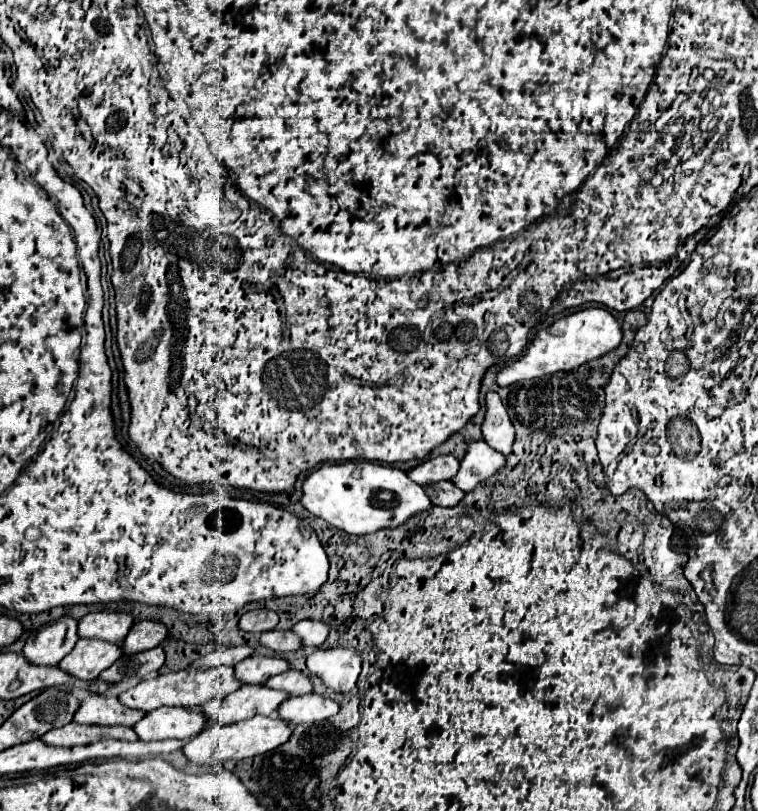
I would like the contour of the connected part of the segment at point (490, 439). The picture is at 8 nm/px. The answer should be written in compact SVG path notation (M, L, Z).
M487 393L485 397L487 413L483 421L483 439L503 455L509 455L513 451L515 443L515 427L507 415L507 409L501 403L501 397L497 393Z

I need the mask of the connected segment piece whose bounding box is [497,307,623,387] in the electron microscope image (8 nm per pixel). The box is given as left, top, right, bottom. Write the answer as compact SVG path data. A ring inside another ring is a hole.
M603 307L581 309L577 313L561 317L547 329L539 331L531 339L523 357L519 357L517 361L513 361L501 369L501 373L497 375L497 383L501 387L507 387L507 385L513 385L513 383L519 383L525 379L543 377L543 375L557 373L557 371L571 371L583 363L599 359L601 355L617 349L621 339L623 339L623 331L621 331L617 319L607 309L603 309Z

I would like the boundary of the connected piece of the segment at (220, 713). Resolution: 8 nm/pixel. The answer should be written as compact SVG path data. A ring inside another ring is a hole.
M241 685L223 699L213 699L203 705L211 723L237 723L255 715L271 715L287 699L285 691L265 689L263 685Z

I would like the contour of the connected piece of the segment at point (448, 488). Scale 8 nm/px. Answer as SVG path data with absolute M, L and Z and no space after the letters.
M437 483L433 487L425 487L425 493L439 507L455 507L465 497L465 491L459 491L455 483Z

